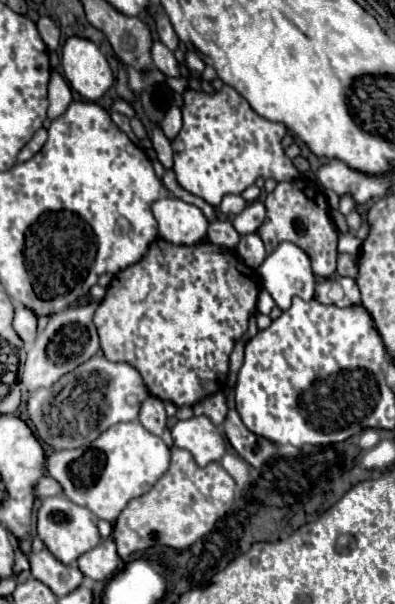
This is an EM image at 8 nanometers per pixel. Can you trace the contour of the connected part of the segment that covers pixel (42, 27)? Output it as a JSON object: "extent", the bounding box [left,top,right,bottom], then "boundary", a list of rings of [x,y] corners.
{"extent":[38,17,60,51],"boundary":[[[40,17],[38,31],[40,31],[40,37],[46,43],[46,47],[50,51],[54,51],[58,47],[58,43],[60,43],[60,27],[58,27],[58,23],[52,17]]]}

